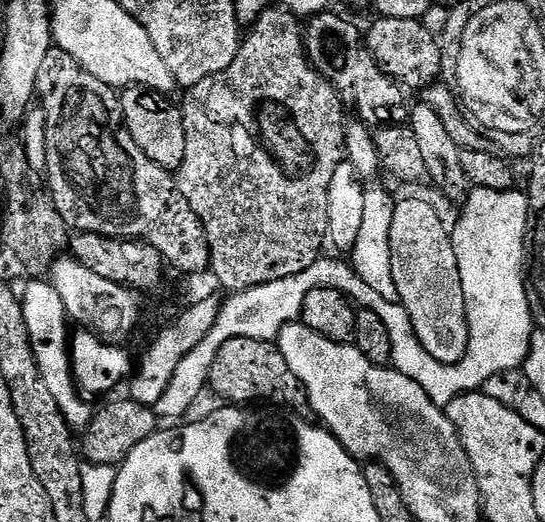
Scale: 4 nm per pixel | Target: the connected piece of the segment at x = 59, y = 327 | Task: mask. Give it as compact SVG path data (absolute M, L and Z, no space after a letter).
M32 278L21 291L22 315L29 330L30 342L33 343L34 358L42 381L48 384L49 391L56 399L62 414L67 417L72 430L82 431L87 428L93 416L92 406L82 401L78 386L75 384L75 369L70 355L71 331L68 331L69 318L67 309L61 303L61 297L48 280Z

